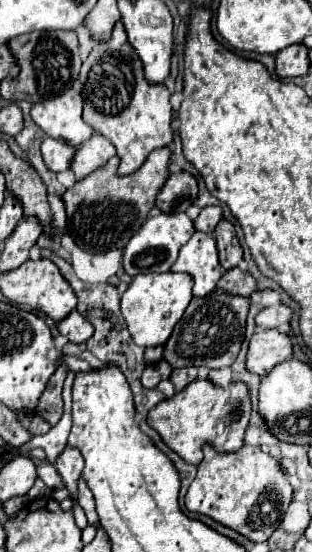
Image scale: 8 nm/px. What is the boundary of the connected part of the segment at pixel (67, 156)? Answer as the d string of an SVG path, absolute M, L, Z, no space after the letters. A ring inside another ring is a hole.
M46 138L42 142L42 158L44 158L46 166L54 172L68 170L74 154L76 154L76 148L66 142L58 142L54 138Z

